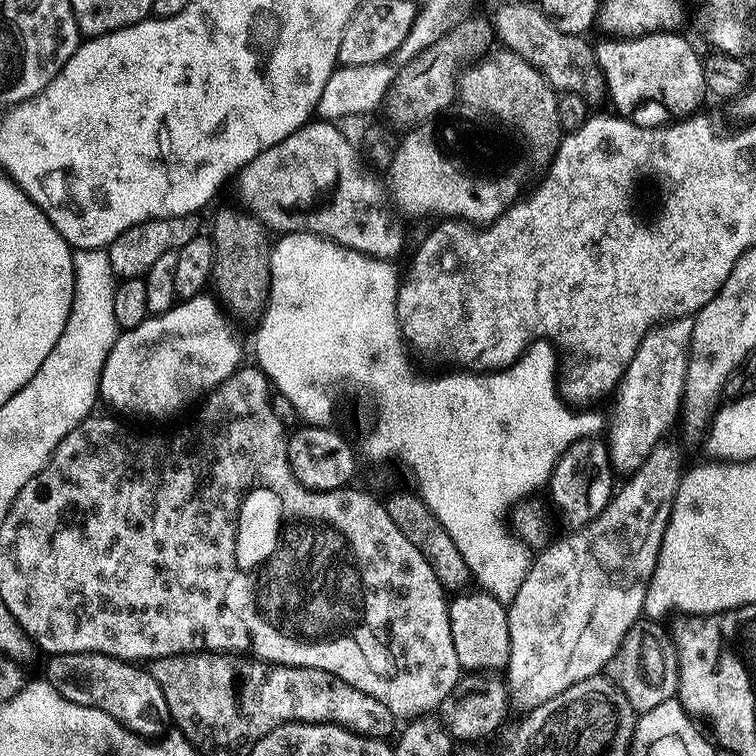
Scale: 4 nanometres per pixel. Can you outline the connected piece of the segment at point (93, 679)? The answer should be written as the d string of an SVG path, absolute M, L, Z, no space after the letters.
M58 652L47 660L48 685L61 700L102 710L141 738L160 738L169 731L170 717L166 698L162 698L162 686L154 682L147 667L97 652Z

